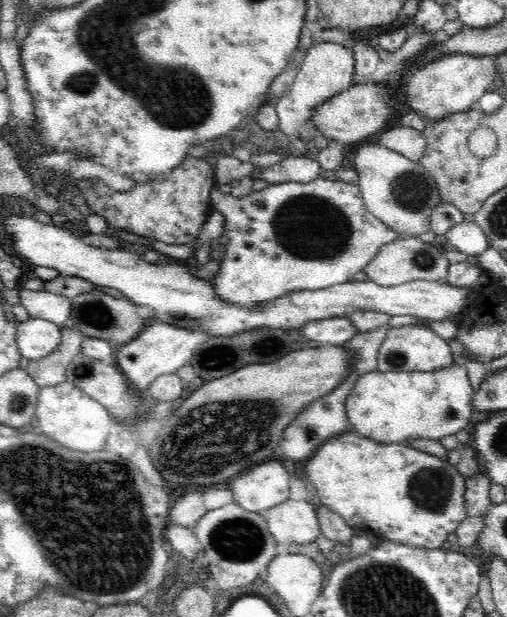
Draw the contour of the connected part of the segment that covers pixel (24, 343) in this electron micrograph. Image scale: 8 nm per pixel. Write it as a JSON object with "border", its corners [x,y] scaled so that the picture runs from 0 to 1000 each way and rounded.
{"border":[[[59,514],[34,528],[32,551],[41,577],[79,583],[118,558],[120,528],[83,515]]]}

